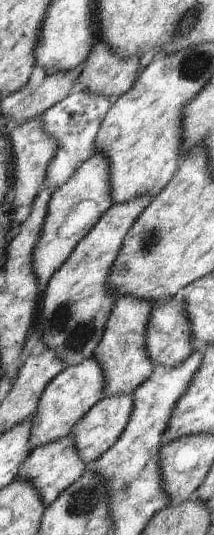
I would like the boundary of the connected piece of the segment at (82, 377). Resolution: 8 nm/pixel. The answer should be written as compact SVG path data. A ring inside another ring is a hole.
M90 357L80 364L65 367L48 383L31 416L30 452L70 435L76 422L88 412L88 409L103 399L102 392L104 392L104 372L94 358Z

